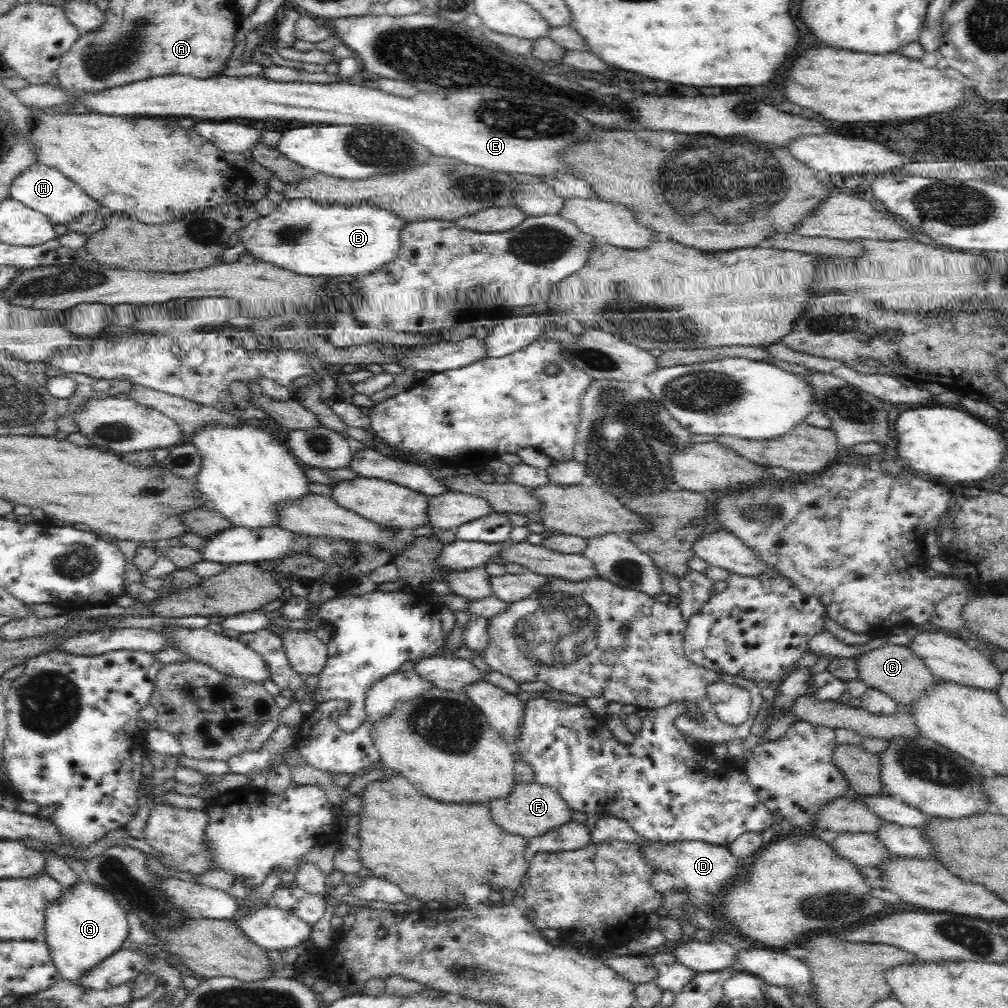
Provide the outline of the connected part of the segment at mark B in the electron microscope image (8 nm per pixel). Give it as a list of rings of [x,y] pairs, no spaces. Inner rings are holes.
[[[287,198],[268,216],[260,216],[248,223],[240,232],[239,242],[252,257],[273,263],[274,266],[278,266],[282,270],[290,270],[295,274],[302,274],[306,277],[348,274],[353,277],[357,274],[368,274],[381,264],[390,262],[399,247],[398,232],[408,225],[409,222],[405,222],[401,216],[380,210],[380,208],[372,208],[370,204],[346,208],[338,202],[316,204],[310,198]]]

